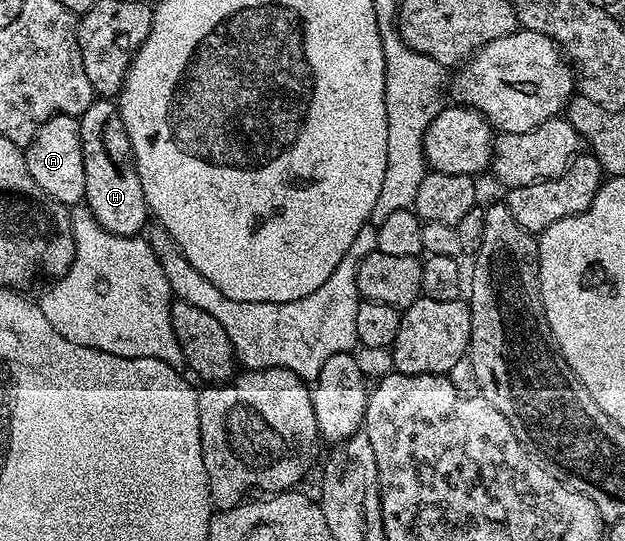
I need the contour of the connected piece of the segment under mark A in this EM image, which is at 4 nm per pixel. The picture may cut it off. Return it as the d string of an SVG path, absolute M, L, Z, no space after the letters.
M52 116L35 134L35 138L24 149L27 170L31 178L53 200L66 206L77 206L84 201L85 183L83 182L83 146L79 142L79 119L75 116Z

